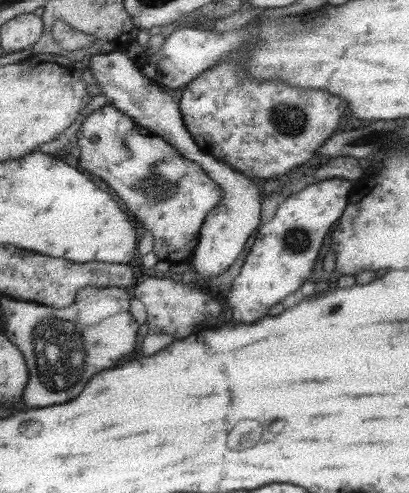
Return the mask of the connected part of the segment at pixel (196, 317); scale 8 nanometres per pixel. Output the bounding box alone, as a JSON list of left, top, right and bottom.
[134,277,221,356]

